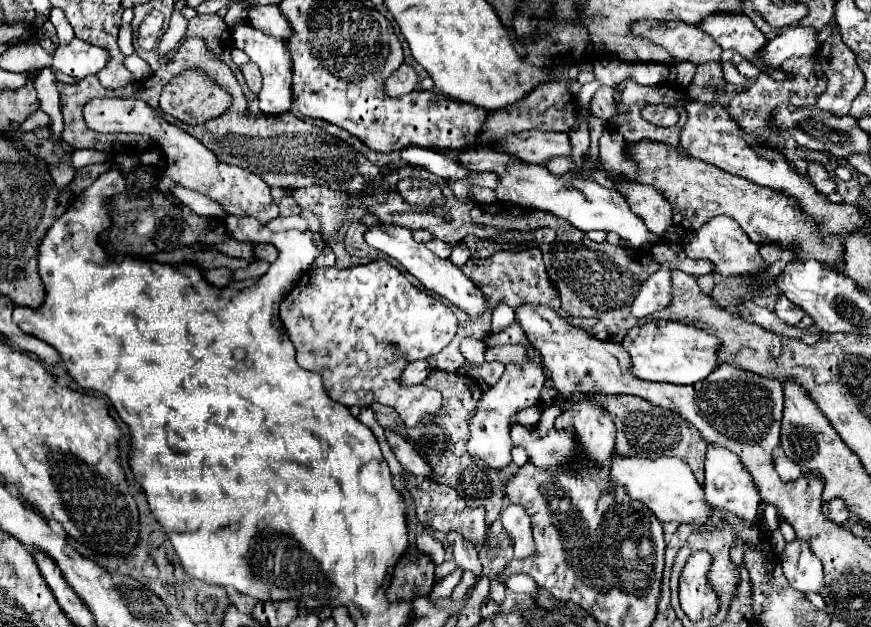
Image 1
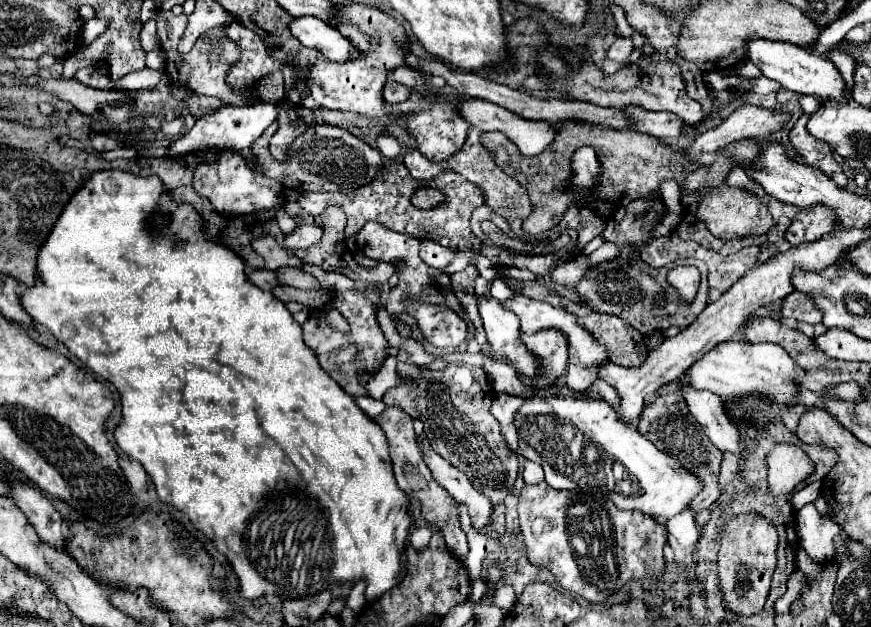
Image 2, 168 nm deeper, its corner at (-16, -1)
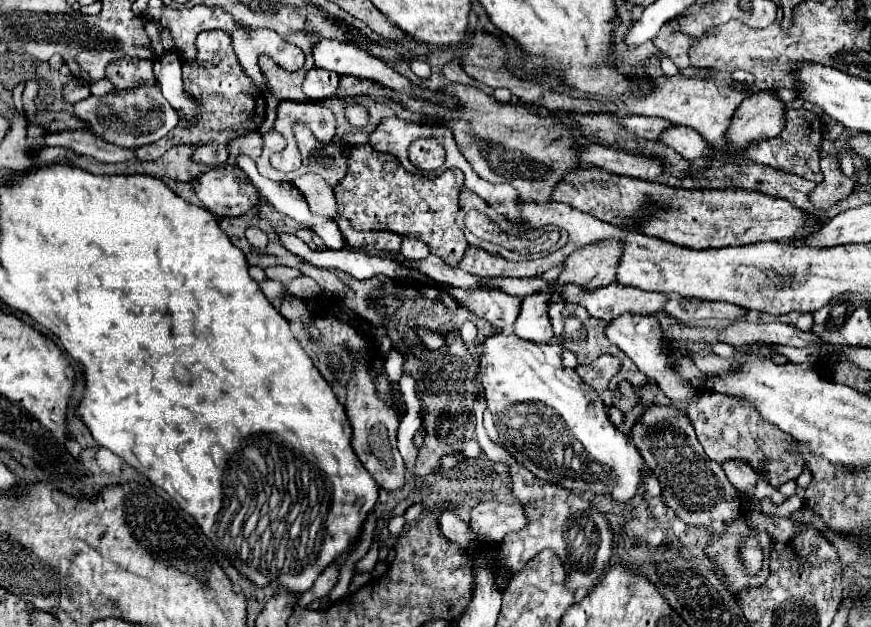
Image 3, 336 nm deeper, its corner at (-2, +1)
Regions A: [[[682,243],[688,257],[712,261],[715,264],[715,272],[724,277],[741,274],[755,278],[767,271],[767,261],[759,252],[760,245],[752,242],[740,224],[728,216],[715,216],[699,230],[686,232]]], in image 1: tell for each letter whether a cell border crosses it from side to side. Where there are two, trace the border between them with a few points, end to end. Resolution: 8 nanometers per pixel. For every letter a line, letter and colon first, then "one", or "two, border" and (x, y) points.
A: one

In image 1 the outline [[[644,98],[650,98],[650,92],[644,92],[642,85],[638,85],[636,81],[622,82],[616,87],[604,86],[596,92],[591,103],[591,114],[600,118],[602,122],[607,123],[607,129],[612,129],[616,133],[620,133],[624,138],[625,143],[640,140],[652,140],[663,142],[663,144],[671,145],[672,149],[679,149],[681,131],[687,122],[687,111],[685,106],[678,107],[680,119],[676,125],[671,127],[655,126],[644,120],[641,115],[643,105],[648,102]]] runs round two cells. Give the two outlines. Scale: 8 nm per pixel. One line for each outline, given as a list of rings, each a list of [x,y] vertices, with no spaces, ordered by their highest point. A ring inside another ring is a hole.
[[[636,81],[622,82],[615,87],[614,96],[617,102],[619,115],[611,123],[607,123],[607,129],[620,133],[625,143],[640,140],[652,140],[671,145],[672,149],[679,149],[681,131],[687,122],[685,106],[678,107],[680,119],[671,127],[655,126],[644,120],[641,115],[643,105],[648,102],[644,98],[650,98],[650,92],[644,92],[642,85]]]
[[[604,86],[596,92],[591,103],[591,114],[600,118],[604,123],[611,123],[619,115],[614,96],[615,87]]]

